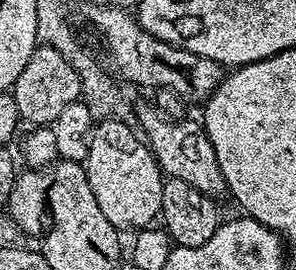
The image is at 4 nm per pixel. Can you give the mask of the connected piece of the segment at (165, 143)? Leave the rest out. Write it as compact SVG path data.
M147 101L142 107L140 104L136 108L136 122L141 123L140 130L166 176L181 178L188 185L193 185L195 189L210 197L226 194L225 178L219 169L219 157L215 155L215 149L207 137L205 128L198 120L196 123L192 117L166 119L164 115L155 113L154 104Z

